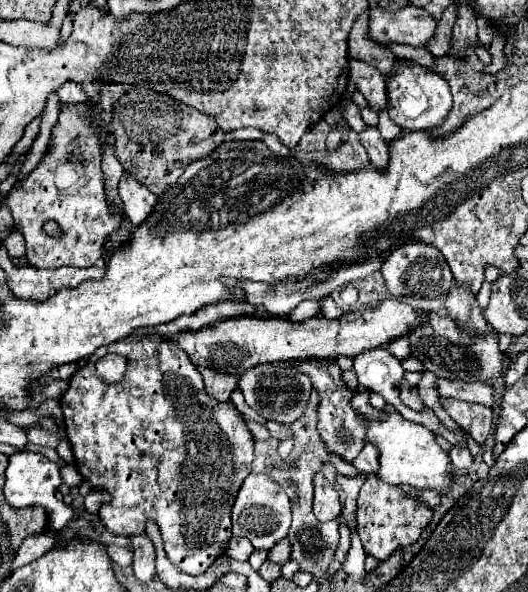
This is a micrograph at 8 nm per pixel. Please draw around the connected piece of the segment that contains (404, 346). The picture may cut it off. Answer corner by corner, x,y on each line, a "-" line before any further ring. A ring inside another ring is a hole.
404,337
404,339
392,339
392,343
388,343
388,347
384,347
386,351
390,351
394,357
398,357
398,359
404,359
404,357
408,357
408,353
404,353
404,351
408,351
408,339

